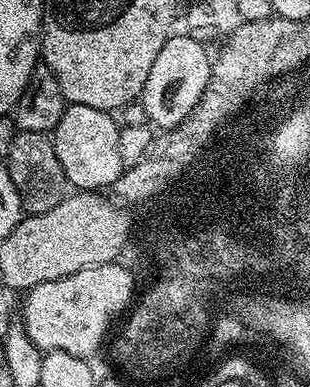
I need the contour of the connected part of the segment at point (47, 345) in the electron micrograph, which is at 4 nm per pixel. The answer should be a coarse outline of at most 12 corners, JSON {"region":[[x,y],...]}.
{"region":[[117,261],[23,296],[22,322],[44,353],[79,359],[105,346],[134,302]]}

